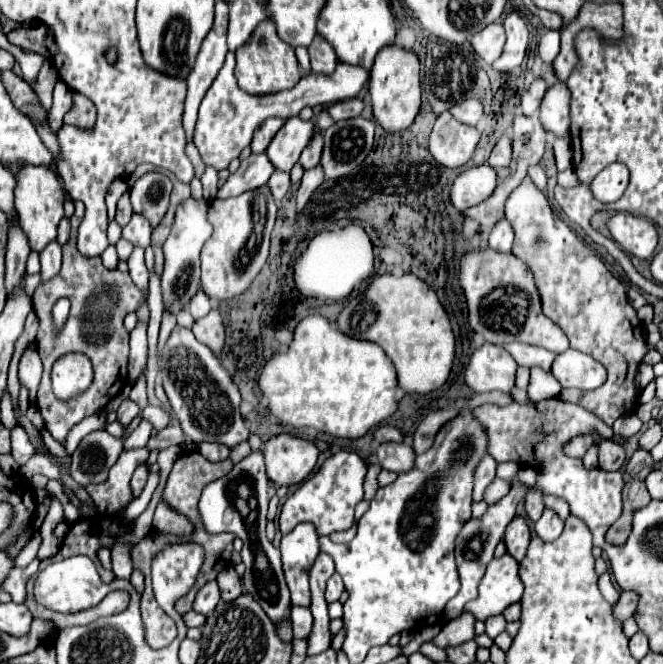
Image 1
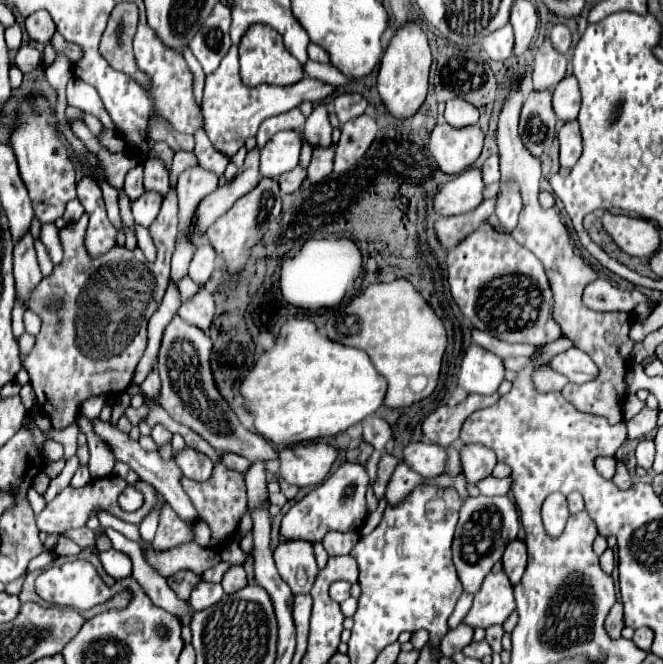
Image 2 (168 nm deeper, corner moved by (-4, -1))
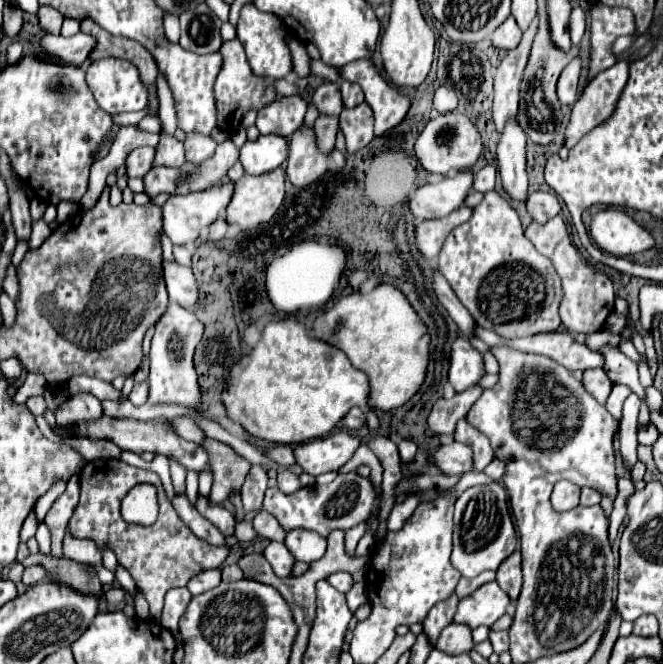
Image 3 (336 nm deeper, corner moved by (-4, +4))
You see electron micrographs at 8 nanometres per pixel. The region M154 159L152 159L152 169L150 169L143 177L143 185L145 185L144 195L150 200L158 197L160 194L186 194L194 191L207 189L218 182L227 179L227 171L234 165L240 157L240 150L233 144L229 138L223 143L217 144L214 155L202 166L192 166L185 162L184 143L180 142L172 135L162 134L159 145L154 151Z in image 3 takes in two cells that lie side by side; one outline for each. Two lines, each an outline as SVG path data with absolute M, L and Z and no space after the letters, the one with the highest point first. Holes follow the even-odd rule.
M162 134L154 153L152 167L179 168L186 163L184 143L172 135Z
M229 138L223 143L217 144L214 155L207 162L204 162L202 166L192 166L187 162L179 168L173 167L152 167L143 177L143 185L145 185L144 195L150 200L154 197L158 197L160 194L186 194L194 191L201 191L207 189L218 182L222 182L227 179L227 171L234 165L234 163L240 157L240 150L233 144L233 141Z

